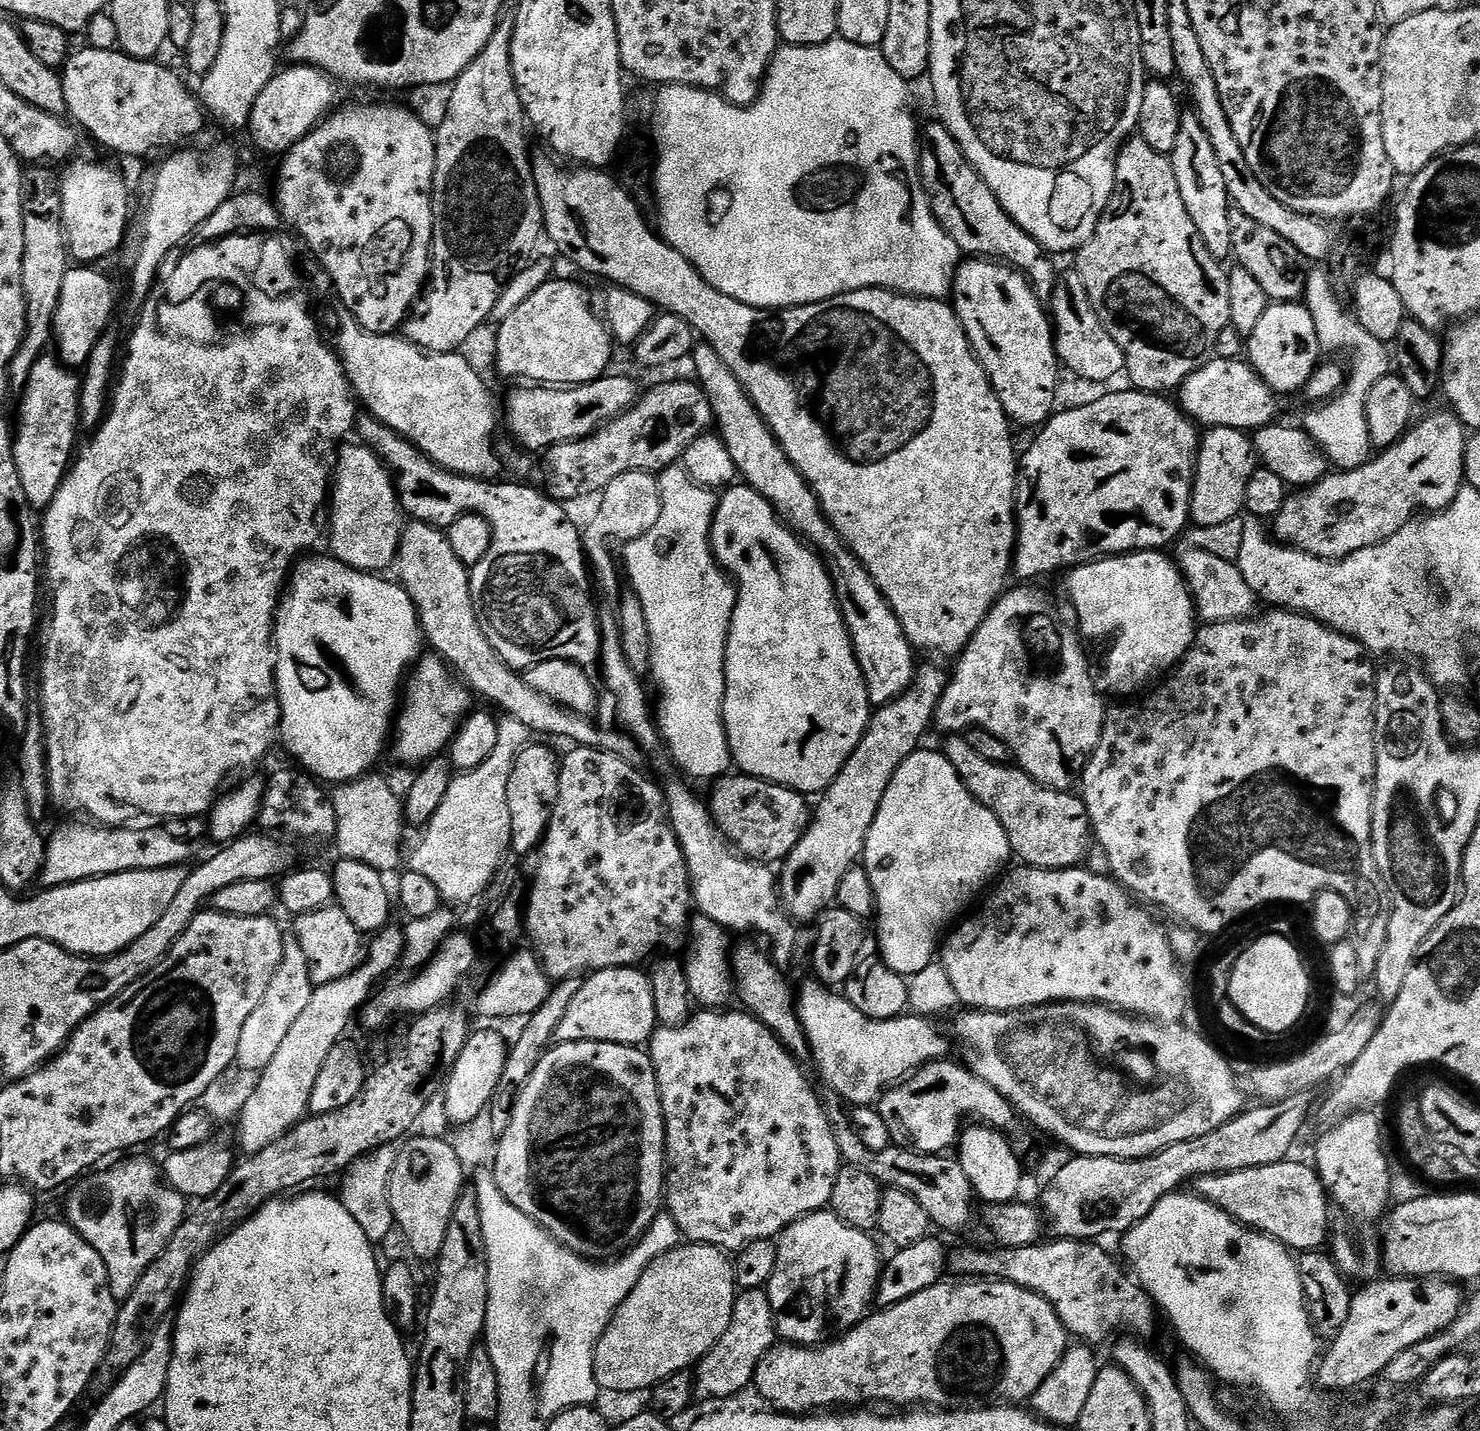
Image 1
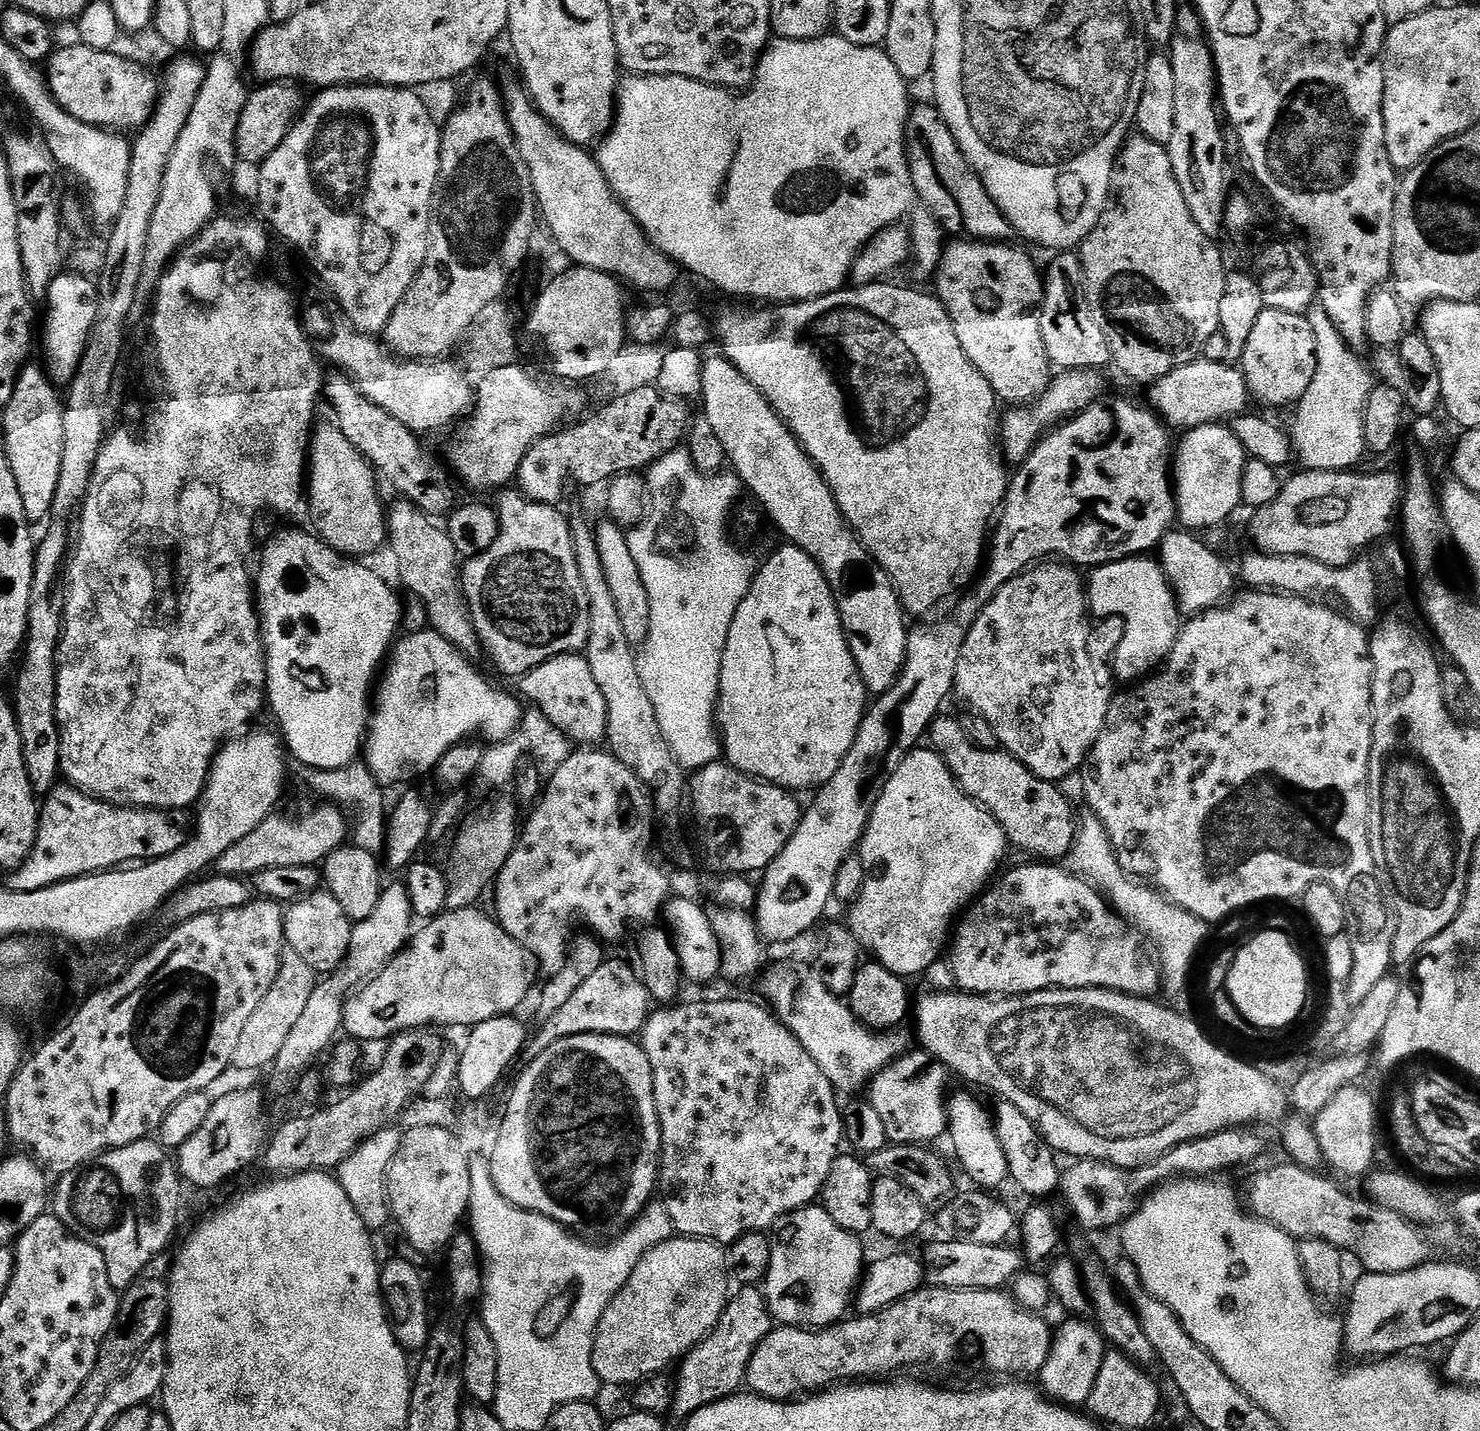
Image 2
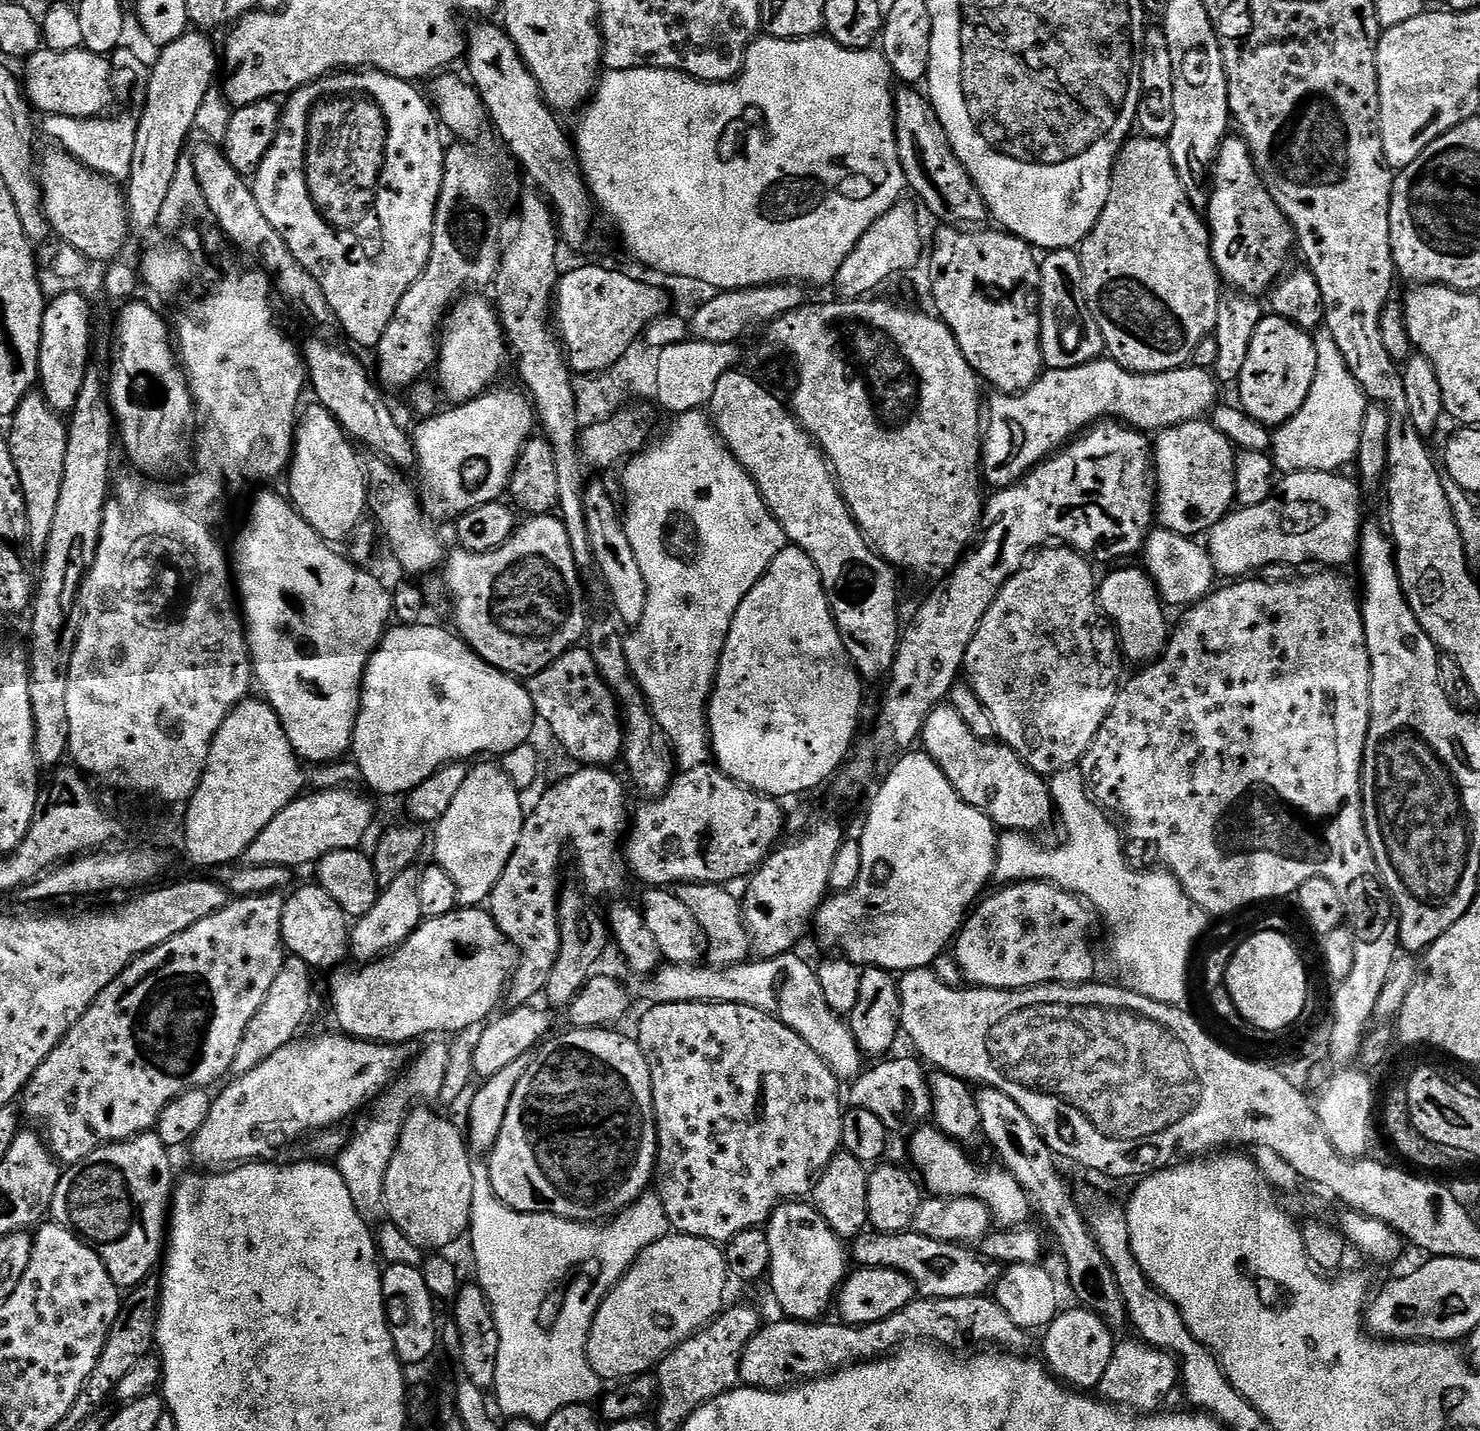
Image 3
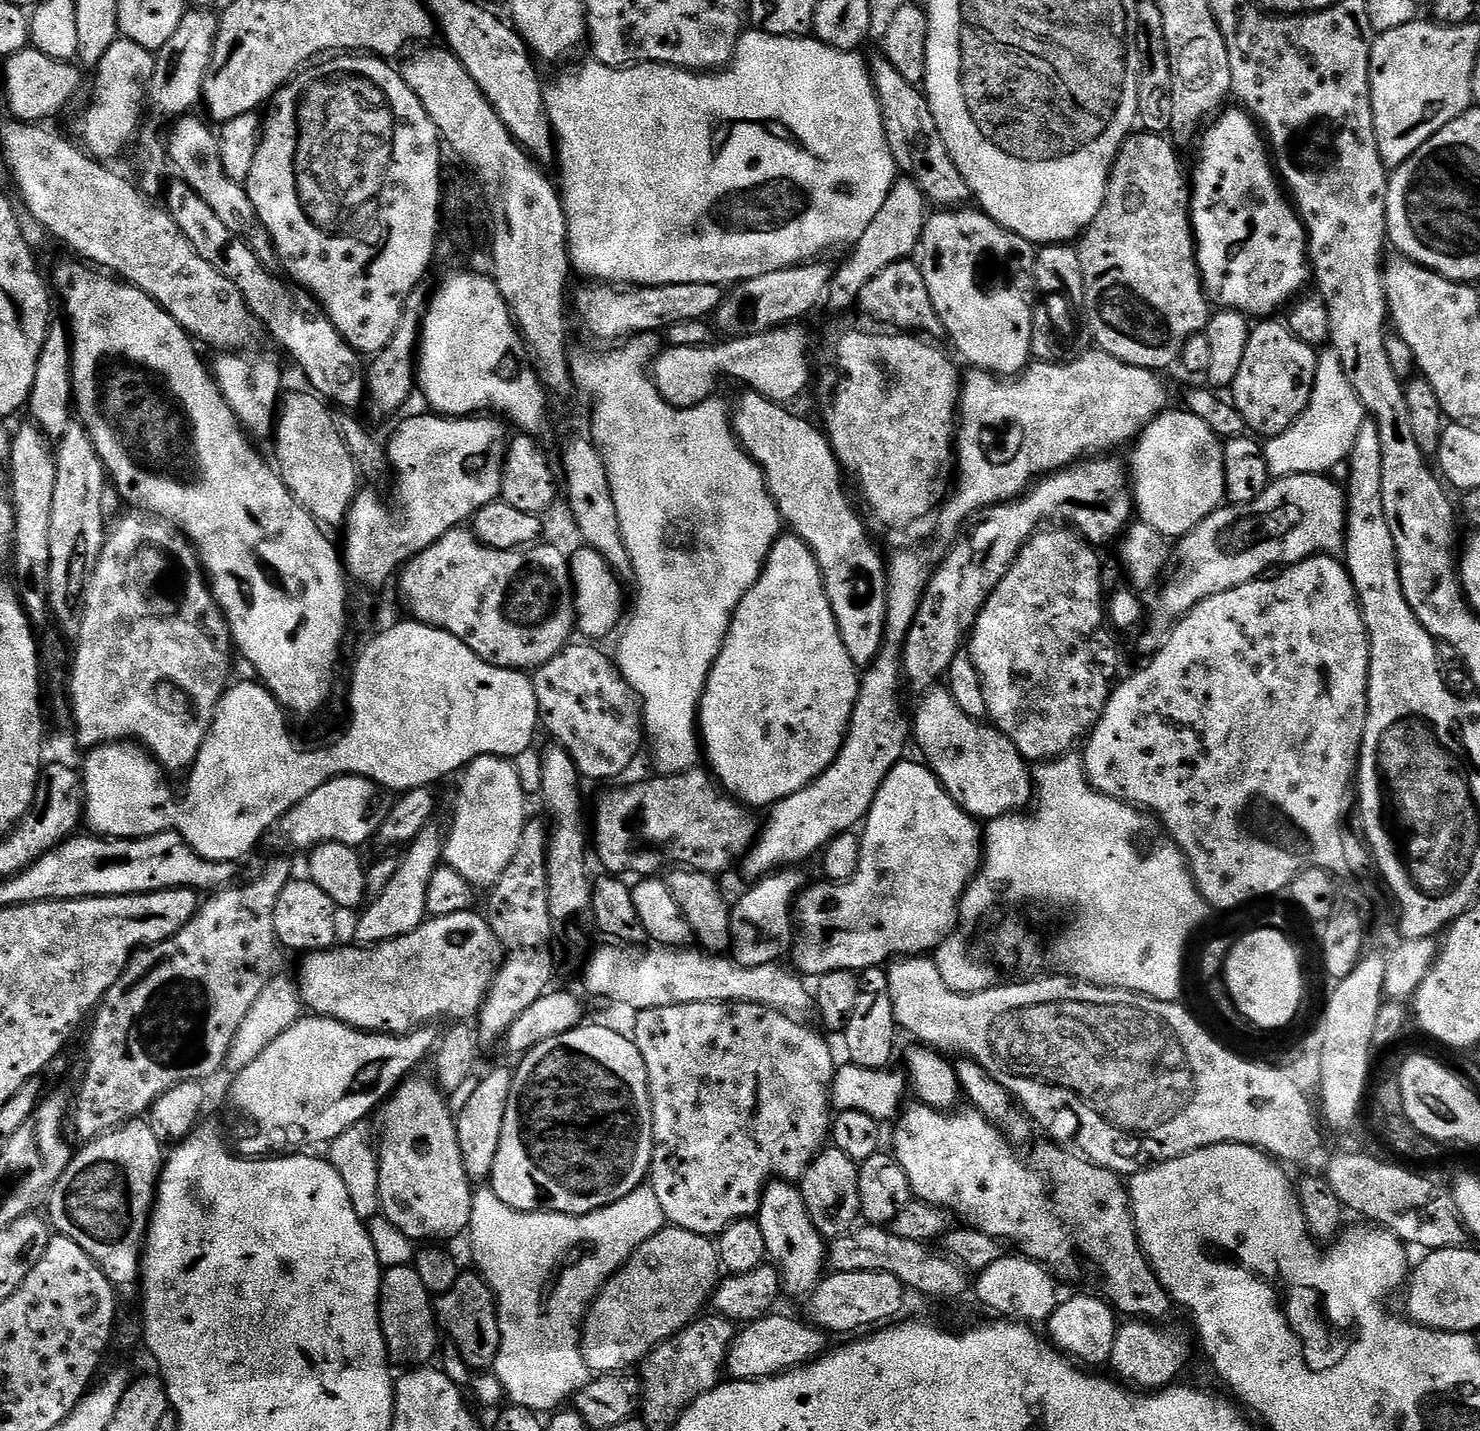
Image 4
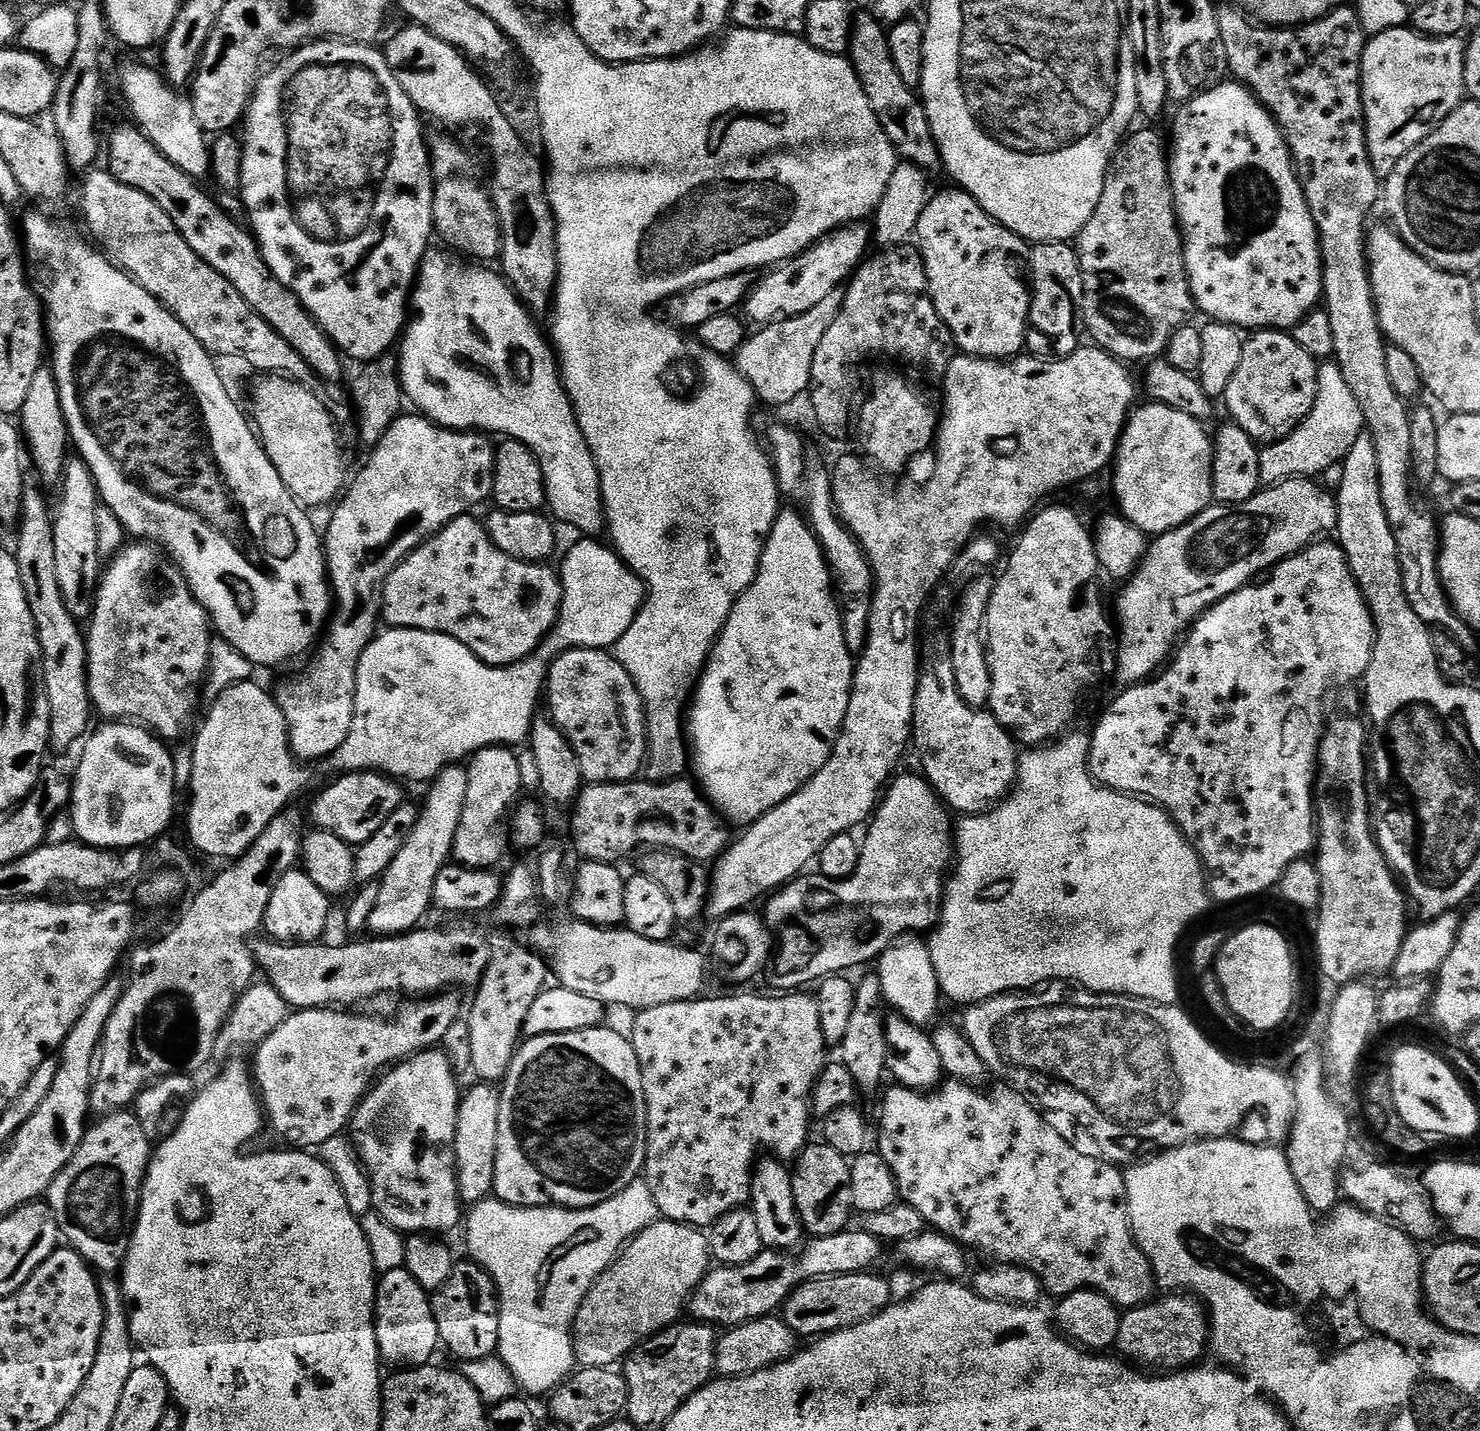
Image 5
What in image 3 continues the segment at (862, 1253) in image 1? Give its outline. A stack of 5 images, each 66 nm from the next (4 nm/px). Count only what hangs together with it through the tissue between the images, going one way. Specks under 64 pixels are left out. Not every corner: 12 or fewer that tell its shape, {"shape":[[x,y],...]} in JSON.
{"shape":[[808,1202],[766,1225],[772,1296],[816,1322],[850,1271],[845,1241]]}

